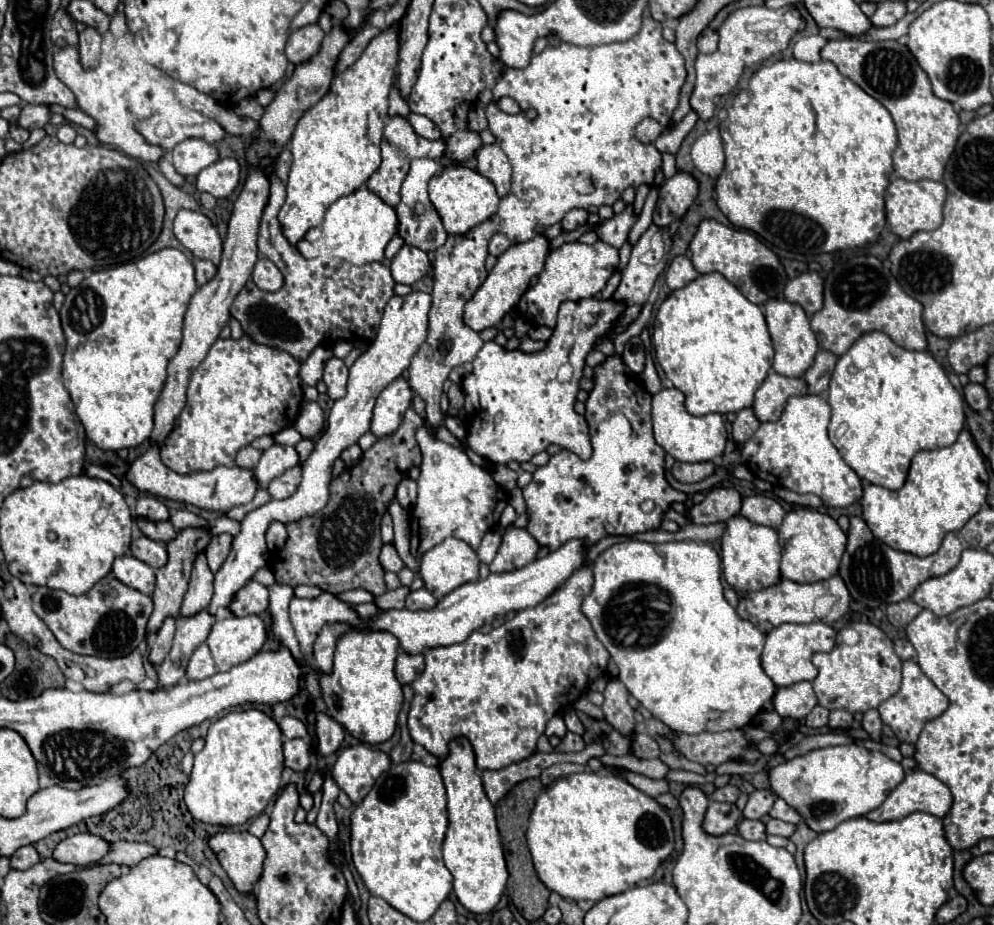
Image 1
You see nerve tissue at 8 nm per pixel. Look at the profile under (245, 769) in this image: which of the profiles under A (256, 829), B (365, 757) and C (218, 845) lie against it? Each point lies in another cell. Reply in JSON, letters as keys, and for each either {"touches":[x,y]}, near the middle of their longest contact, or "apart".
{"A":{"touches":[255,817]},"B":"apart","C":{"touches":[229,829]}}

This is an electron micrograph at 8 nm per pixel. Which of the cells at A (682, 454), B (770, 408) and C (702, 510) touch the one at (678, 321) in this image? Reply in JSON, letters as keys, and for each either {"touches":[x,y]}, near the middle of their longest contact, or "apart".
{"A":{"touches":[689,411]},"B":{"touches":[760,386]},"C":"apart"}

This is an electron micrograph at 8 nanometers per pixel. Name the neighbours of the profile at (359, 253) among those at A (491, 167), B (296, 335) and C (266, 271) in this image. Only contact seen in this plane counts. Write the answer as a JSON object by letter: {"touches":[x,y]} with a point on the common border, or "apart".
{"A":"apart","B":{"touches":[346,261]},"C":"apart"}

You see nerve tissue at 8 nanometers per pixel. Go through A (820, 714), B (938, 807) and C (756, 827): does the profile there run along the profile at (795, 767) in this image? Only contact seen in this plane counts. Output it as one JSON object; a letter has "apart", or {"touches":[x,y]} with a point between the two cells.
{"A":"apart","B":{"touches":[886,797]},"C":"apart"}

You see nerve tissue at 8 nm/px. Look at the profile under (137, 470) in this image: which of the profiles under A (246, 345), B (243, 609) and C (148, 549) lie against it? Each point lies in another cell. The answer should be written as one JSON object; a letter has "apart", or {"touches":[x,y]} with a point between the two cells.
{"A":{"touches":[189,472]},"B":"apart","C":"apart"}

